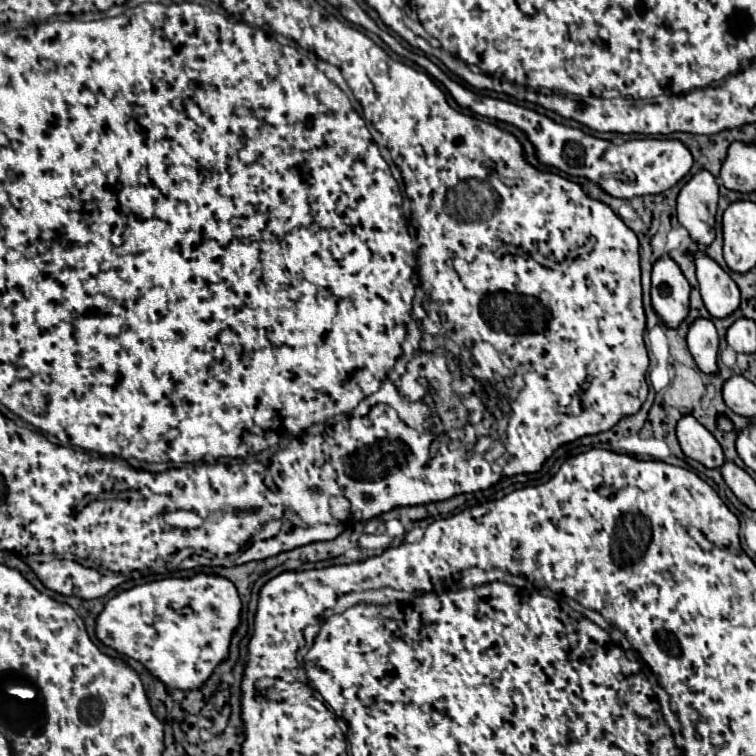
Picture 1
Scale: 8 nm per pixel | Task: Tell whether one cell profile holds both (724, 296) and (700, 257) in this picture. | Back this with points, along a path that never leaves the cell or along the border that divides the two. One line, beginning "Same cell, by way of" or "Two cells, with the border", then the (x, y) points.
Same cell, by way of (710, 277)

